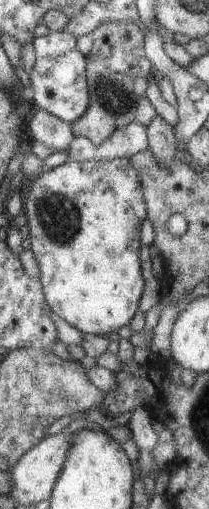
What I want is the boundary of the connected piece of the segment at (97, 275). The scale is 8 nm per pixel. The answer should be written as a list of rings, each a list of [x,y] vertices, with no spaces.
[[[127,157],[113,160],[71,161],[51,168],[40,176],[23,177],[19,200],[24,206],[30,250],[37,262],[45,304],[73,328],[85,335],[104,336],[127,326],[138,311],[143,292],[139,268],[139,230],[146,219],[143,188]]]

